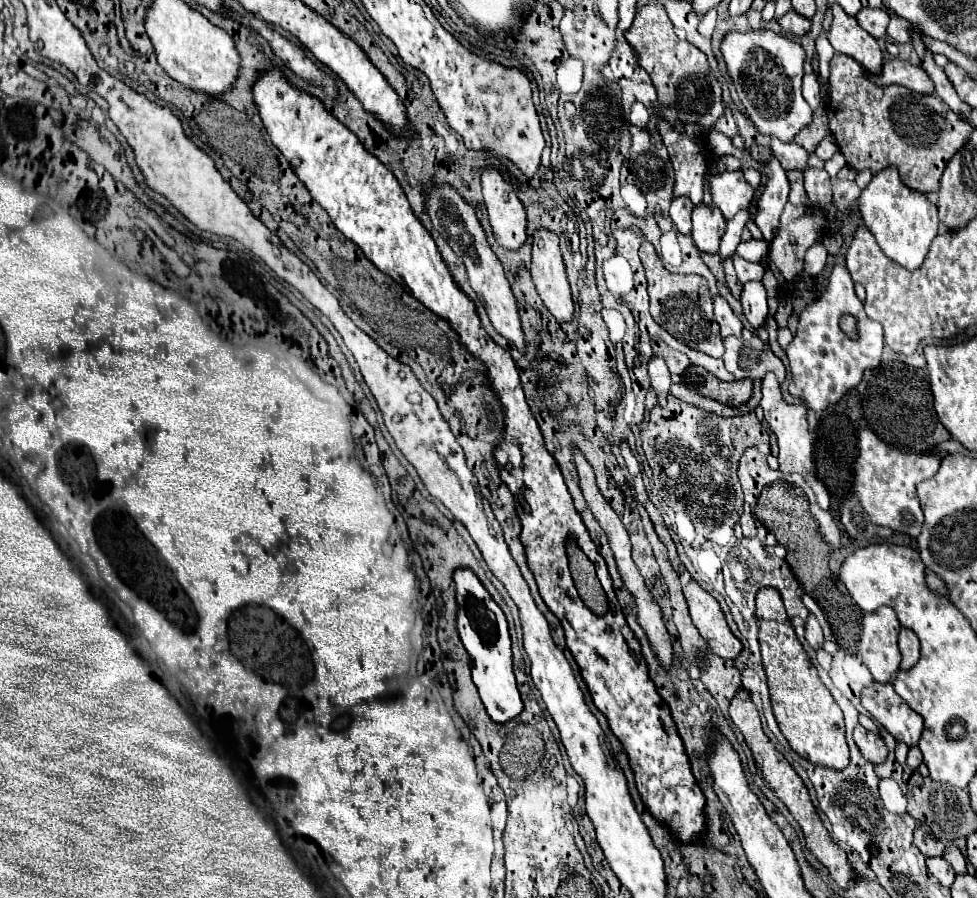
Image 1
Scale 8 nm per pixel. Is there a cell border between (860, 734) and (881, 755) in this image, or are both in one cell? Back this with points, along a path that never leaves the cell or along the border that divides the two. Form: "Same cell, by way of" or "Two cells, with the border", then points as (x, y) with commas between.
Same cell, by way of (868, 747)

